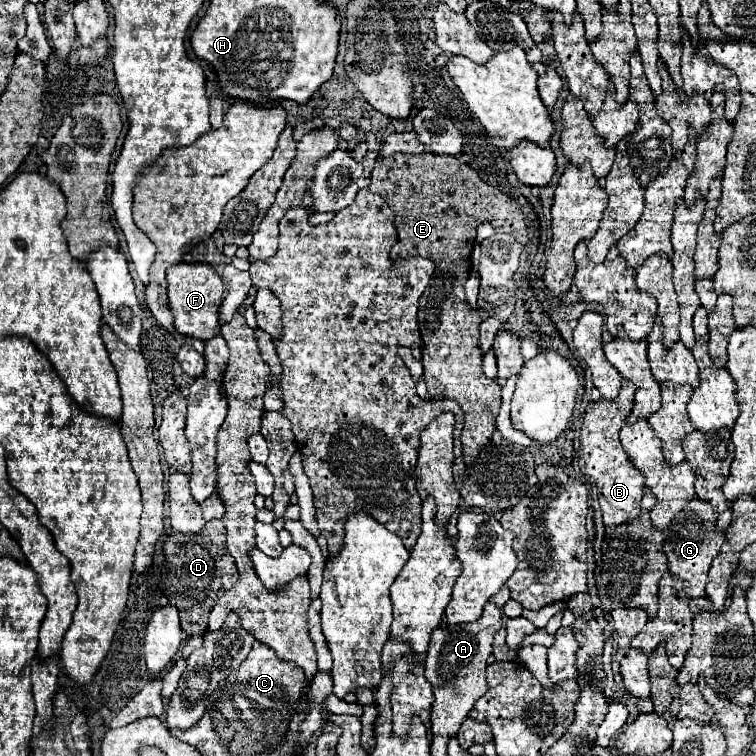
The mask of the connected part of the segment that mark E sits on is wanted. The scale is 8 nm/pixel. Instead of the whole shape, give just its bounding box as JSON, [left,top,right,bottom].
[369,154,501,468]

